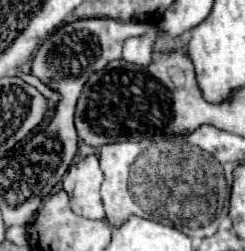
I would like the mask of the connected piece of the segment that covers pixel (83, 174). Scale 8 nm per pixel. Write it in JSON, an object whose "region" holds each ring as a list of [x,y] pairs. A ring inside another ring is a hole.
{"region":[[[86,156],[70,164],[68,172],[62,178],[62,186],[70,198],[74,214],[92,220],[104,220],[104,208],[100,202],[100,182],[104,174],[96,156]]]}

